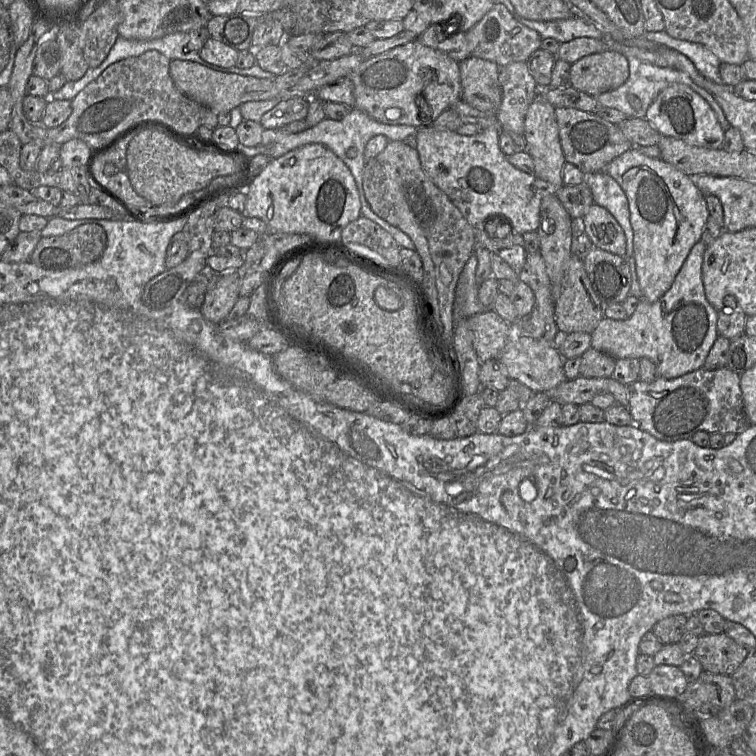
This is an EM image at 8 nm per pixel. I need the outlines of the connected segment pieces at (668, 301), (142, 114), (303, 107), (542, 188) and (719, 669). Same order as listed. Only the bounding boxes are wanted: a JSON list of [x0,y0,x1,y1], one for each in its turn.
[[591,241,719,379],[7,20,218,155],[260,96,309,129],[416,125,559,236],[693,632,748,676]]

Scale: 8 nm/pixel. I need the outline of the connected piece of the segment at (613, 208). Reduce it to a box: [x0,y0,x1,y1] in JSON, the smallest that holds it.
[584,172,634,260]

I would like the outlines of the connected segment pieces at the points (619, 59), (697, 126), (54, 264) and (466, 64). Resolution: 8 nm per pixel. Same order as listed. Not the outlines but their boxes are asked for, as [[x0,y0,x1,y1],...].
[[570,49,630,97],[644,83,725,149],[30,224,107,272],[460,56,502,115]]

